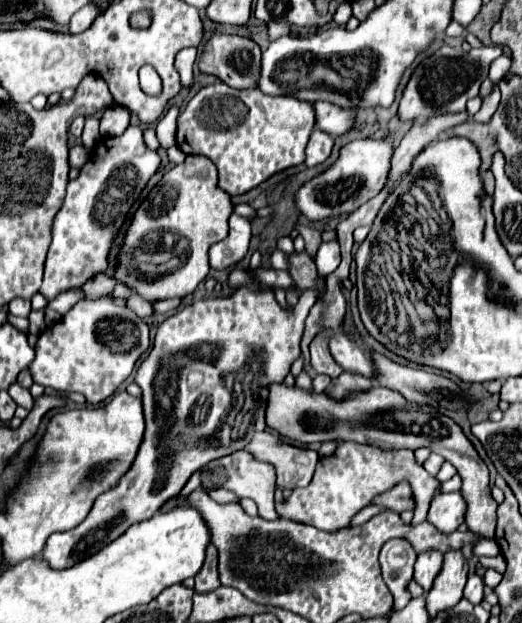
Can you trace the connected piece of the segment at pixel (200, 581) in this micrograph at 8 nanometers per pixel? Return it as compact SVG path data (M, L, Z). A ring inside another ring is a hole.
M209 543L207 547L207 555L205 555L205 563L201 567L201 571L195 575L195 593L209 593L215 591L219 587L219 575L217 575L217 549L213 543Z

